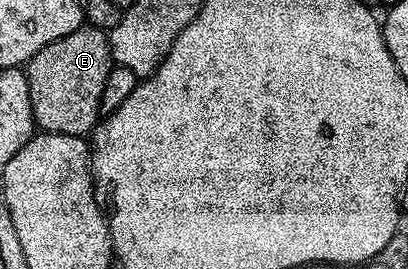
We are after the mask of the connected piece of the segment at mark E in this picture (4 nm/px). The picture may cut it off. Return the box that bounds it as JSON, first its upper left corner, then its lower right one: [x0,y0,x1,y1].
[27,24,110,138]

